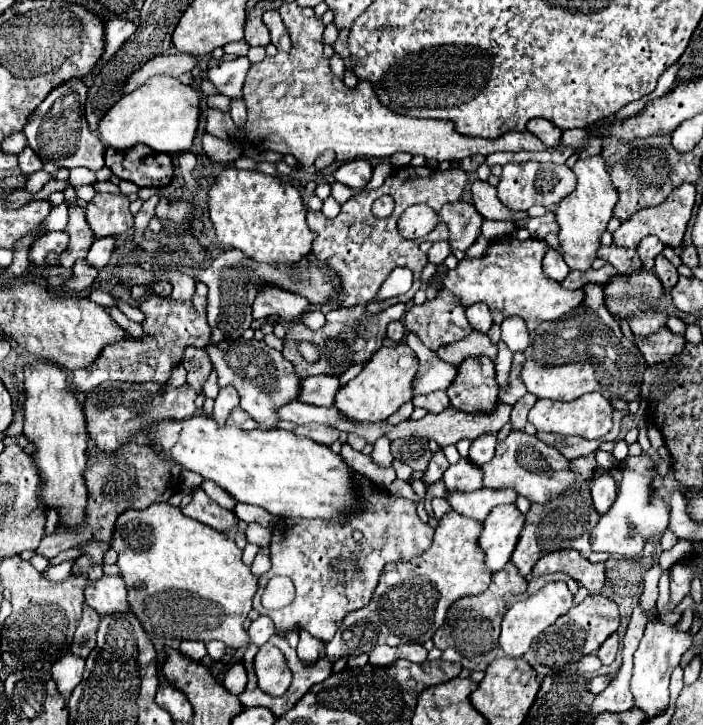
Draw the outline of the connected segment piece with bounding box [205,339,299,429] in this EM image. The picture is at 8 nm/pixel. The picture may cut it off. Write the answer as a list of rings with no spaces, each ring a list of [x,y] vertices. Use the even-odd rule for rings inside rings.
[[[221,341],[209,343],[205,347],[213,369],[219,375],[219,387],[233,385],[241,395],[241,407],[257,421],[259,429],[273,429],[277,423],[275,407],[281,407],[293,401],[299,393],[299,377],[293,371],[293,365],[283,359],[281,351],[267,347],[263,341]]]

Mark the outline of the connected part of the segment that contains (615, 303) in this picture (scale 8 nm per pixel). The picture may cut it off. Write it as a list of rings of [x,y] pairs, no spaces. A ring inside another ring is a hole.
[[[639,267],[629,275],[613,275],[603,285],[603,293],[611,315],[621,321],[631,321],[631,315],[657,311],[663,285],[651,269]]]

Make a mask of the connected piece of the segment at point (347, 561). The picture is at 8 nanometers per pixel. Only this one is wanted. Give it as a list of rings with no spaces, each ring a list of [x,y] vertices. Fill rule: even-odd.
[[[363,483],[363,507],[365,511],[361,515],[341,525],[331,525],[323,519],[279,519],[271,539],[271,569],[259,577],[253,609],[261,615],[269,615],[279,631],[301,627],[327,643],[349,611],[361,609],[371,601],[387,563],[401,559],[411,561],[429,549],[433,529],[419,519],[415,501],[377,489],[373,491]],[[355,529],[363,533],[359,543],[353,539]],[[275,575],[287,575],[297,593],[291,605],[267,611],[261,605],[261,593],[263,585]]]

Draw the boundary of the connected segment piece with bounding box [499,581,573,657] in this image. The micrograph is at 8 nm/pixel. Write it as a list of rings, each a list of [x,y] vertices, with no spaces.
[[[555,581],[555,583],[547,583],[541,591],[537,591],[535,595],[529,595],[525,601],[519,601],[515,605],[511,605],[505,615],[503,615],[503,623],[501,623],[501,637],[499,637],[499,645],[503,649],[503,653],[507,657],[523,657],[529,651],[531,641],[543,633],[549,625],[553,625],[557,621],[557,617],[561,617],[563,613],[567,613],[573,607],[573,593],[567,589],[565,583]]]

